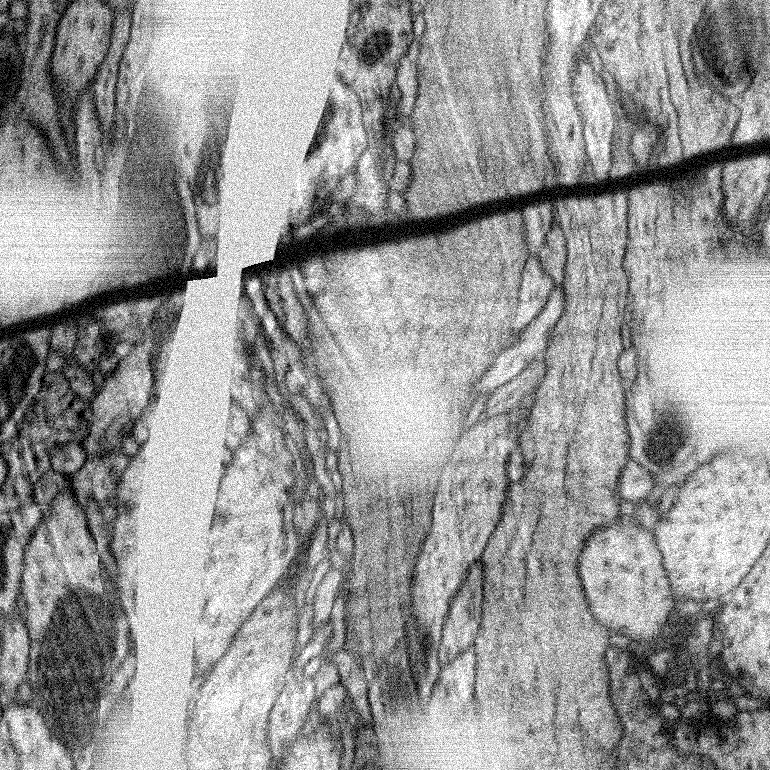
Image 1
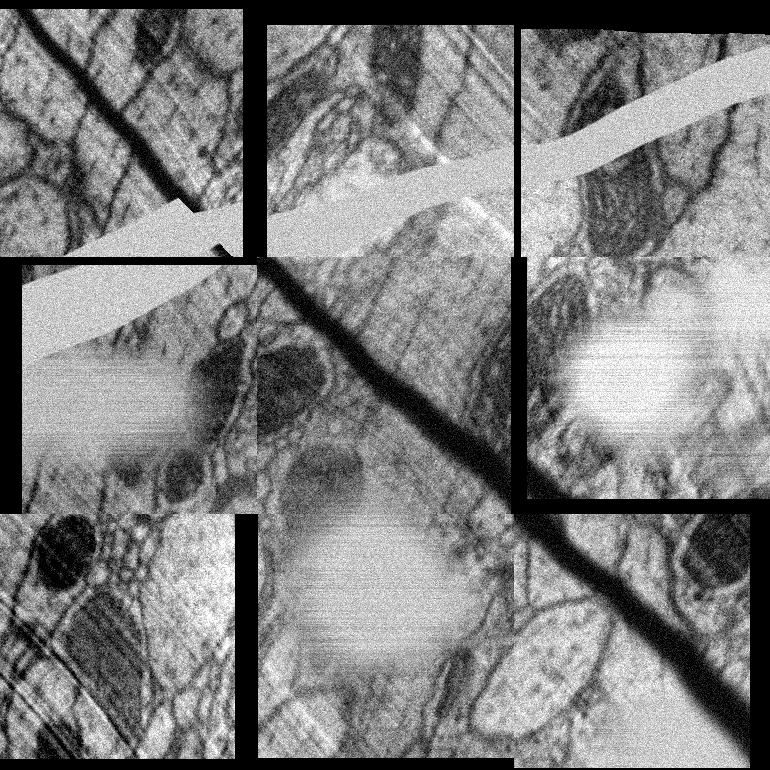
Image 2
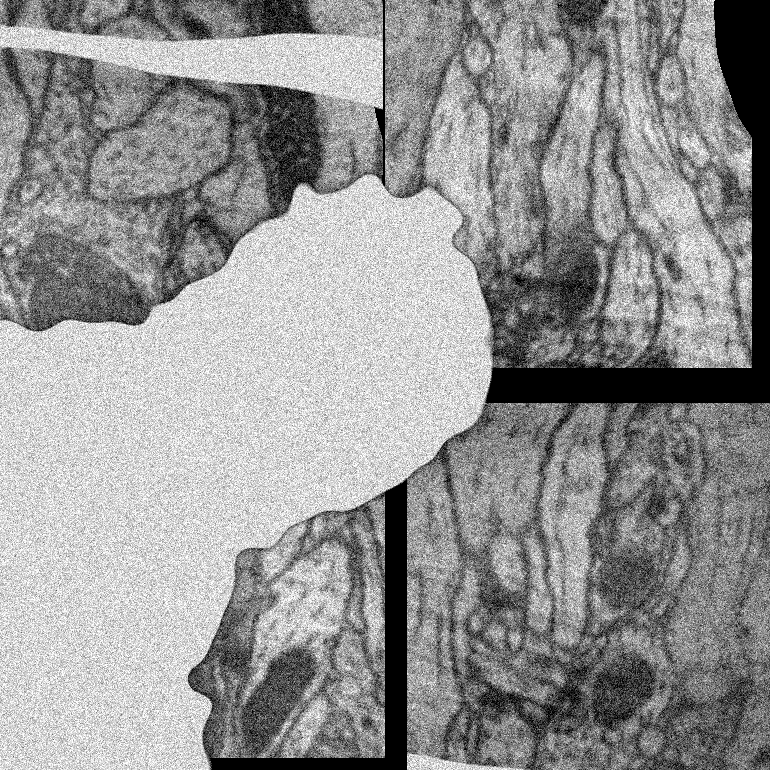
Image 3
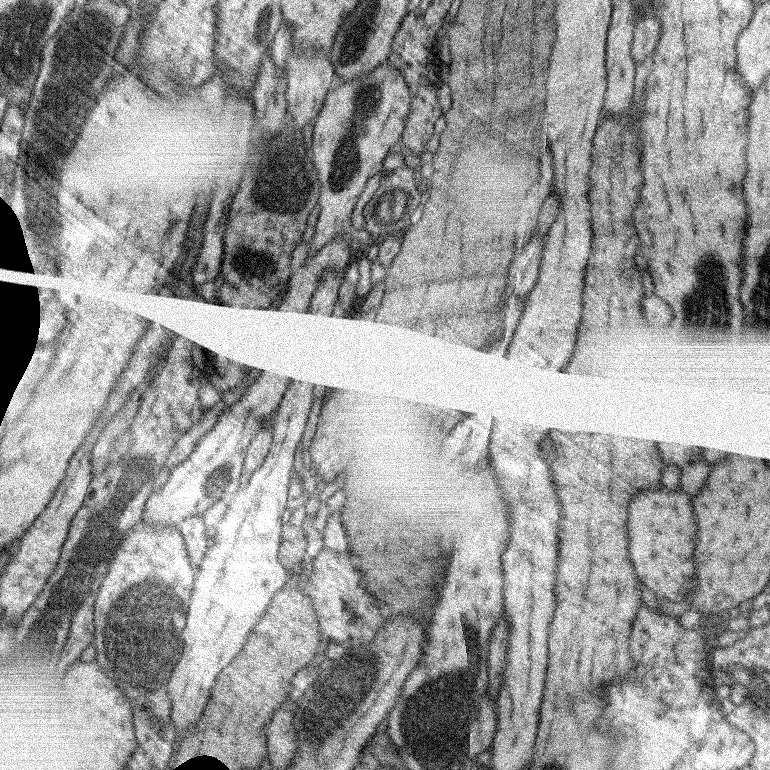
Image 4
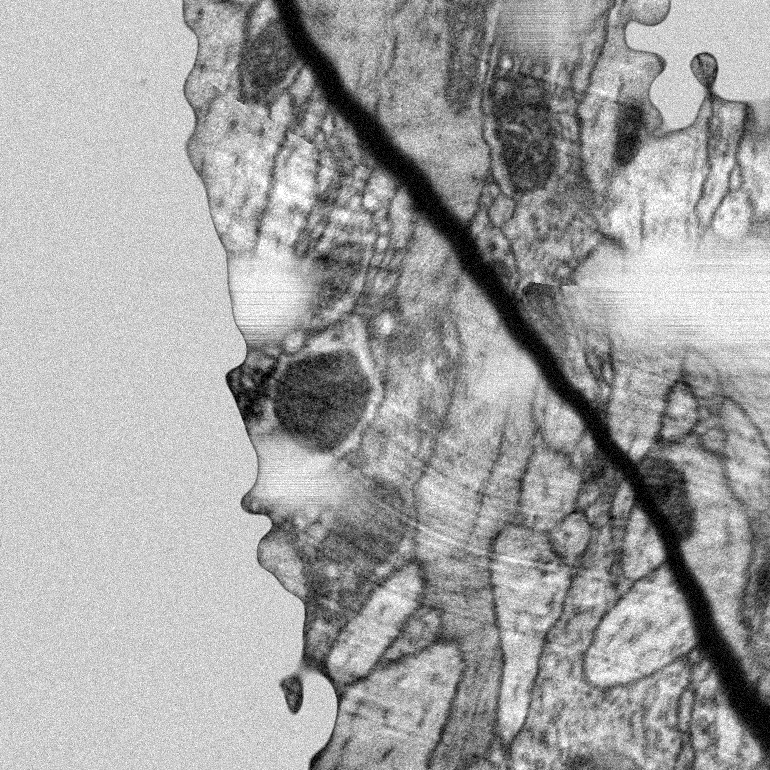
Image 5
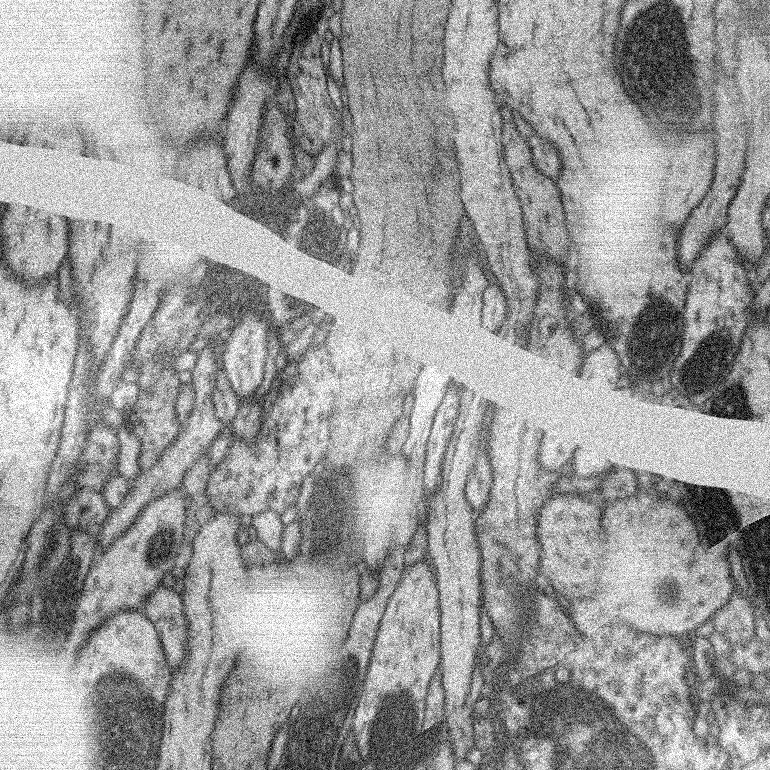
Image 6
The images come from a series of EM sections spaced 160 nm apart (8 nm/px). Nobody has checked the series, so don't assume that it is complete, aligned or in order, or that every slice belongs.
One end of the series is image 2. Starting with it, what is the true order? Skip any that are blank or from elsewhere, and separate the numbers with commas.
2, 5, 3, 6, 4, 1

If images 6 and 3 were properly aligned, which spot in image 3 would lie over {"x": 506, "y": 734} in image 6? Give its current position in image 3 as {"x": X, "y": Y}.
{"x": 4, "y": 271}

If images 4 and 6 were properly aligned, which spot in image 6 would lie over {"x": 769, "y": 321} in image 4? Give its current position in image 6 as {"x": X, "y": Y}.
{"x": 712, "y": 359}

